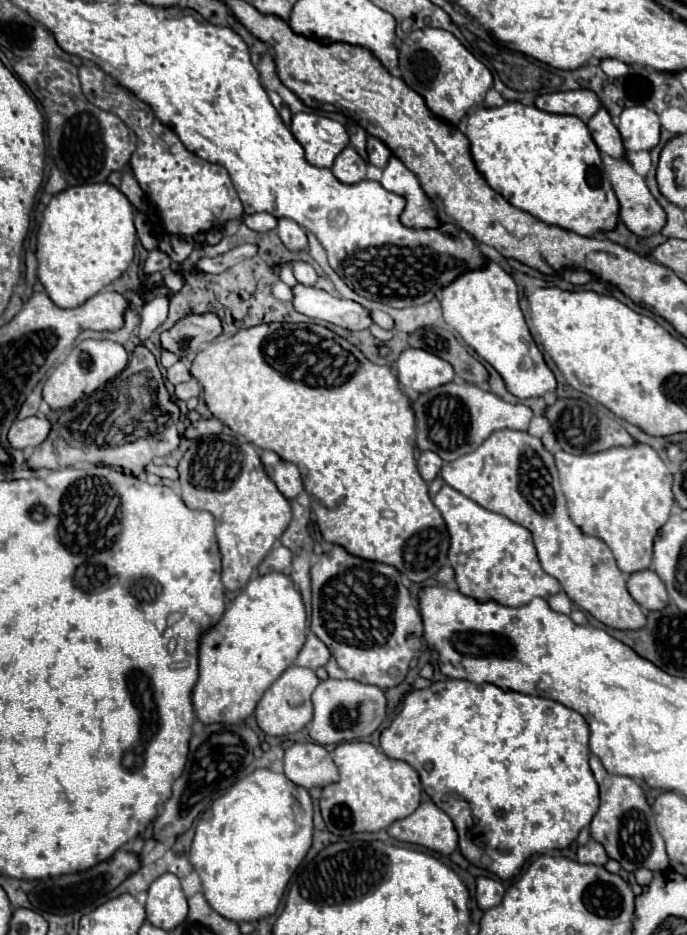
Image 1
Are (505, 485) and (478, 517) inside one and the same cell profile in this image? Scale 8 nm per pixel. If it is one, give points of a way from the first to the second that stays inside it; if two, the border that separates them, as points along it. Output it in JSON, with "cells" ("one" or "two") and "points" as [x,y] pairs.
{"cells":"two","points":[[452,488],[457,490],[457,492],[461,492],[461,494],[470,498],[473,502],[477,502],[485,510],[506,516],[509,520],[523,526]]}

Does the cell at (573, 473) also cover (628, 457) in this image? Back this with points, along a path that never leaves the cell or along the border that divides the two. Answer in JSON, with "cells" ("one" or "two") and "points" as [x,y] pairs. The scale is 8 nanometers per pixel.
{"cells":"one","points":[[600,463]]}

